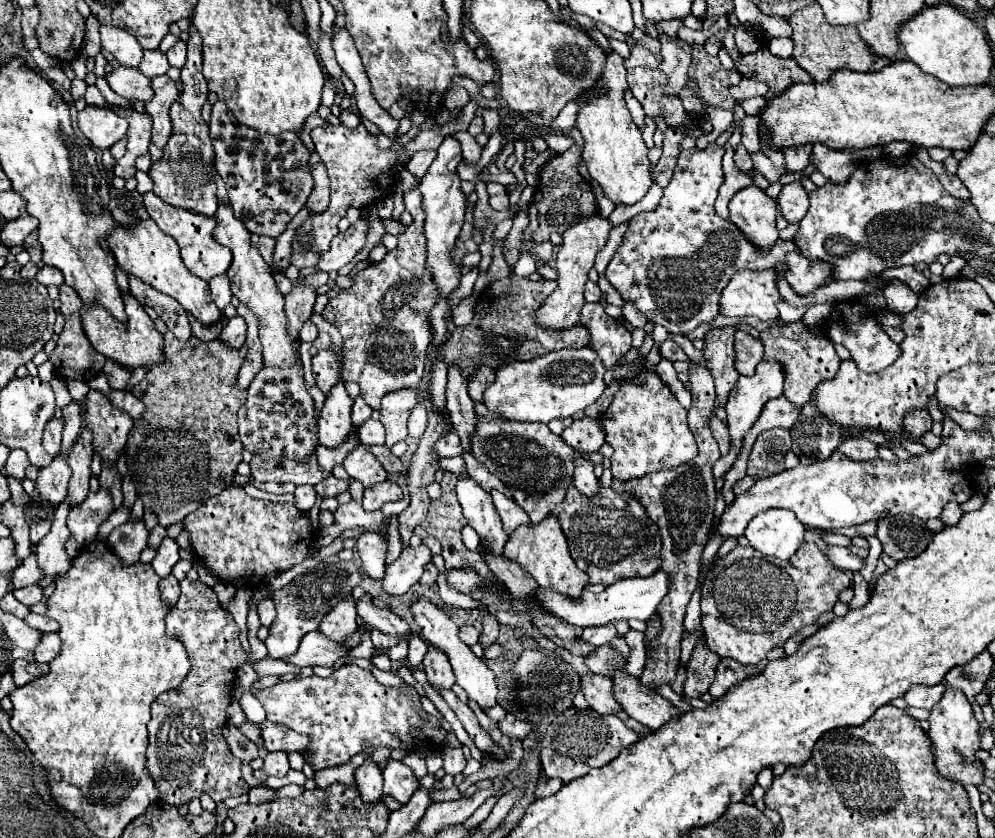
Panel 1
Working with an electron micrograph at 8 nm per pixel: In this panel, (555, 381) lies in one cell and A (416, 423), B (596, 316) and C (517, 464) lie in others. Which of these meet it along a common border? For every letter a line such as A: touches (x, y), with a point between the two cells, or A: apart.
A: apart
B: touches (598, 356)
C: touches (527, 421)

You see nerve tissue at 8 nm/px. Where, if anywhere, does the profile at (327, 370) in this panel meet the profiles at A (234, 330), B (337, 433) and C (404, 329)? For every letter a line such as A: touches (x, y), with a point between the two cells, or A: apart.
A: apart
B: touches (331, 389)
C: touches (341, 367)

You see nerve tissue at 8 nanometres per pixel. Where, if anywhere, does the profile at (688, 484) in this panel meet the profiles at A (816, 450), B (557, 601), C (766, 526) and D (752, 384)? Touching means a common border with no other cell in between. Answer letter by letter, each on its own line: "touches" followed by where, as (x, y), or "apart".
A: apart
B: touches (668, 588)
C: apart
D: touches (712, 467)

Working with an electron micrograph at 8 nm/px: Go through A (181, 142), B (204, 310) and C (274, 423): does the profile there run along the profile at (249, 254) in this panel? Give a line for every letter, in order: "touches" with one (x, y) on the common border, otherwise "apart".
A: touches (217, 207)
B: apart
C: touches (280, 366)

